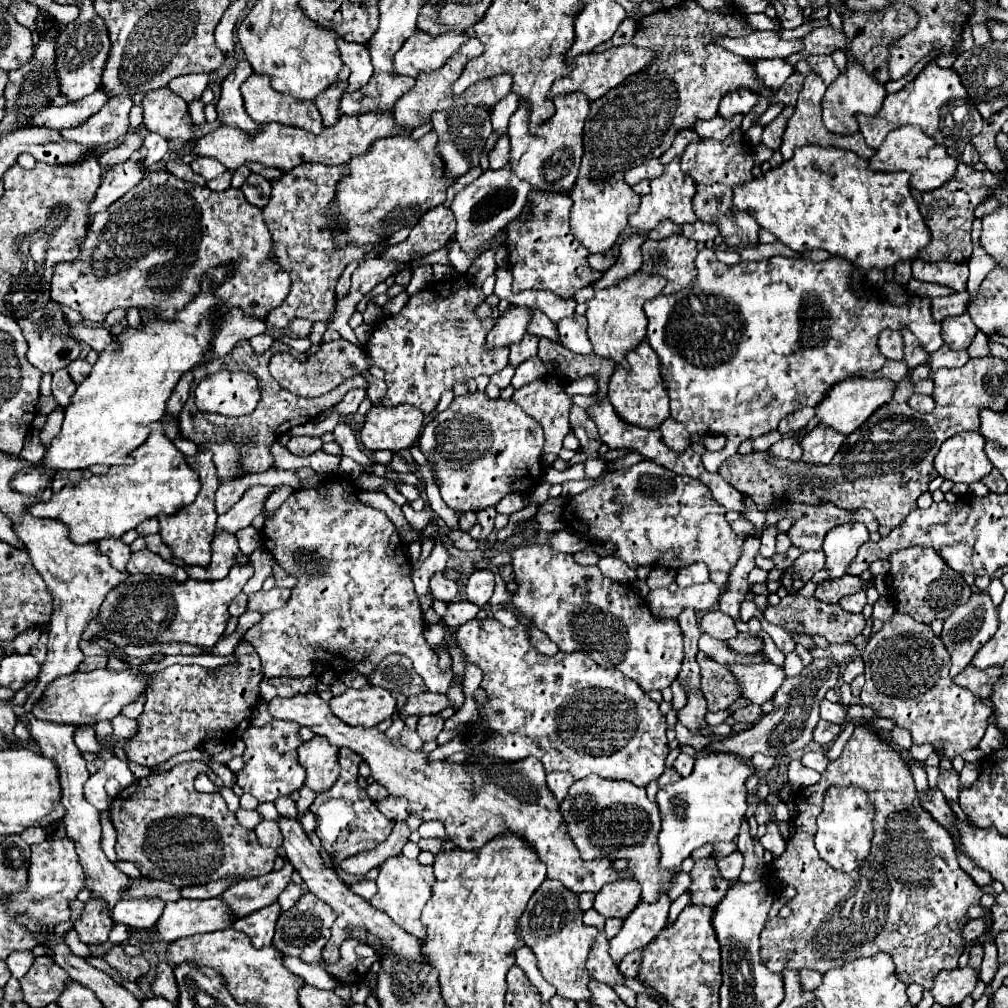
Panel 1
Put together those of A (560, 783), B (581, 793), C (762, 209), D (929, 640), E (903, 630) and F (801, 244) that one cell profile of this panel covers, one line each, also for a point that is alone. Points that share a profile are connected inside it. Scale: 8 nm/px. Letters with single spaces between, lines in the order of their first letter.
A
B
C F
D E

